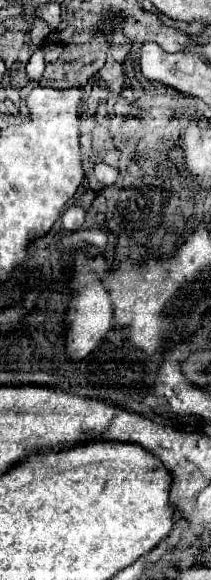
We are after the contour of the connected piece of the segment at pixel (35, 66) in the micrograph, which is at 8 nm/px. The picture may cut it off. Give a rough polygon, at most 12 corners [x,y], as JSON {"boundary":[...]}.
{"boundary":[[35,46],[27,74],[43,74],[43,48]]}

